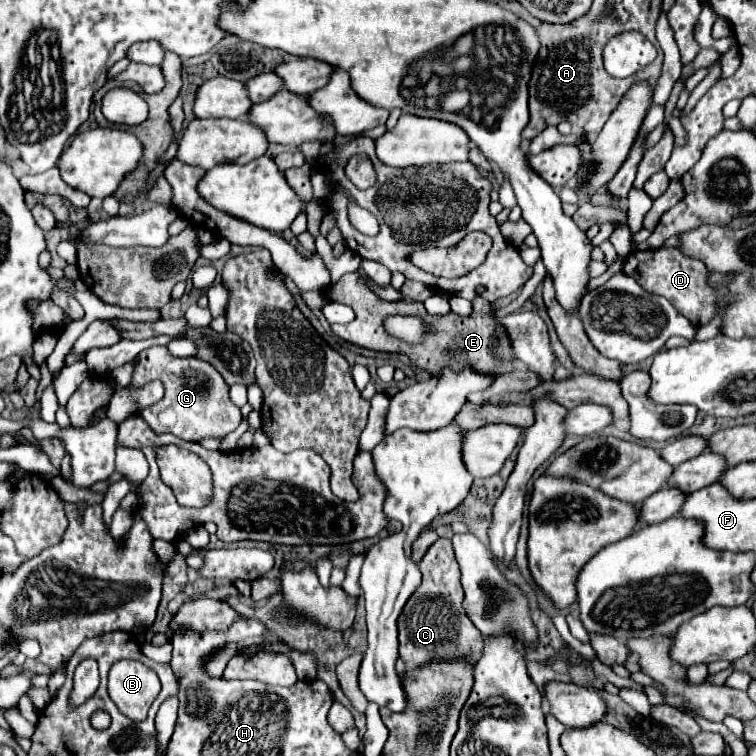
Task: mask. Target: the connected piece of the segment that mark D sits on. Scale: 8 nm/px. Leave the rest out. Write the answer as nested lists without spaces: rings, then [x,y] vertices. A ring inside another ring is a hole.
[[[658,248],[658,250],[646,250],[646,252],[632,252],[628,254],[624,262],[624,272],[632,276],[646,292],[664,296],[682,316],[686,316],[692,324],[702,326],[708,324],[714,314],[718,312],[714,308],[716,294],[706,284],[706,266],[680,252],[680,248]]]

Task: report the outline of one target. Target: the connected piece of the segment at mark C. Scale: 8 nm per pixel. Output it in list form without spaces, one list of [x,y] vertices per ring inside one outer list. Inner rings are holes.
[[[438,538],[428,548],[426,556],[422,558],[422,562],[418,566],[422,570],[422,584],[410,596],[410,600],[406,602],[406,606],[402,610],[402,616],[398,618],[400,650],[402,650],[402,660],[406,664],[406,668],[412,670],[412,668],[418,668],[418,666],[422,666],[424,662],[430,662],[430,660],[462,658],[462,656],[468,656],[472,662],[476,662],[478,656],[482,654],[482,634],[474,628],[474,624],[470,622],[470,618],[466,616],[466,612],[462,608],[464,592],[462,592],[462,584],[460,584],[460,576],[458,576],[458,562],[454,560],[454,550],[450,548],[450,540]]]

